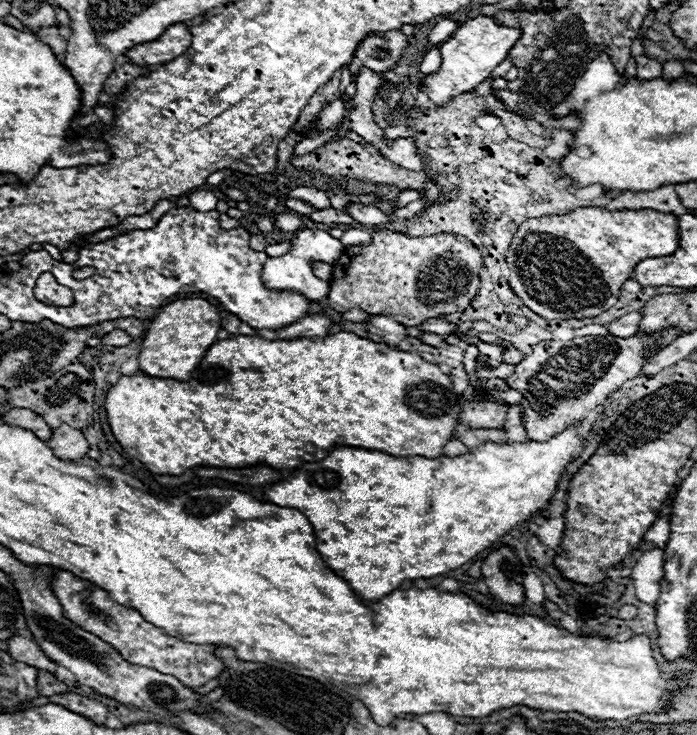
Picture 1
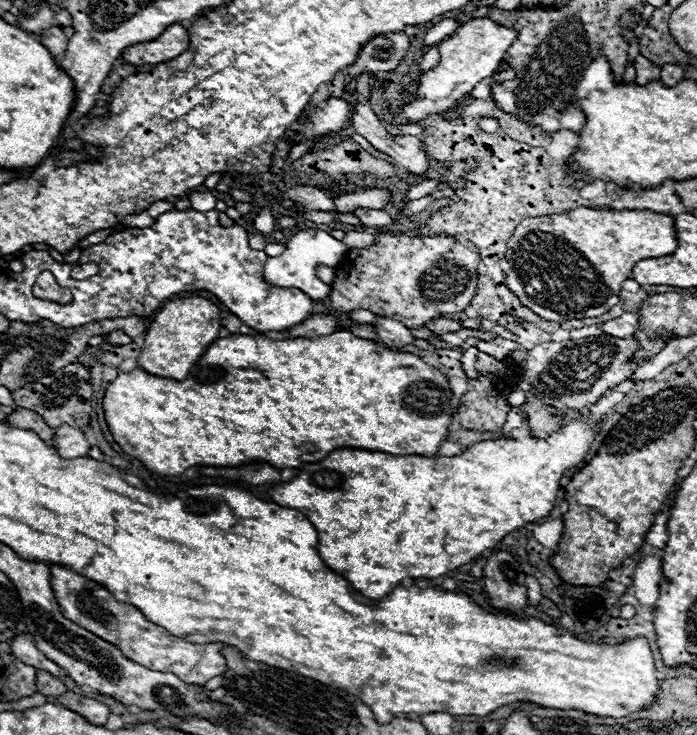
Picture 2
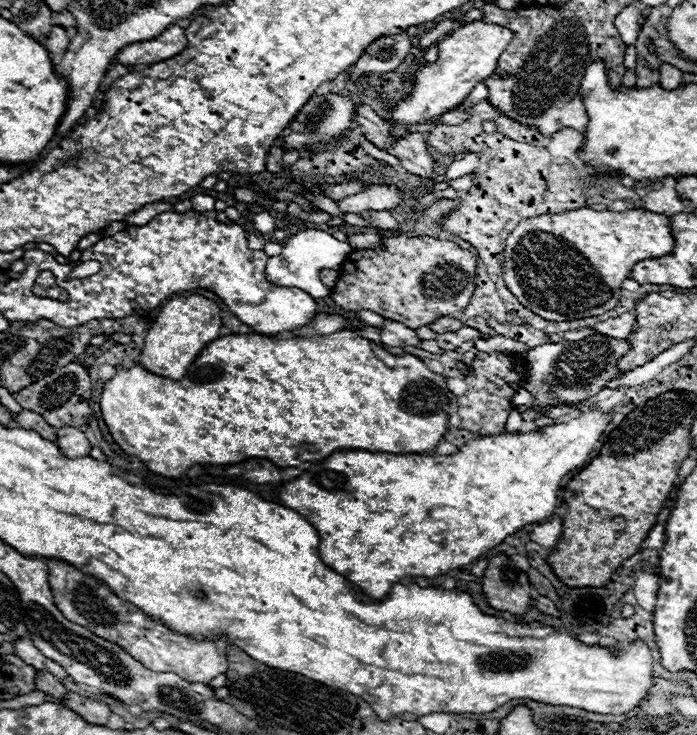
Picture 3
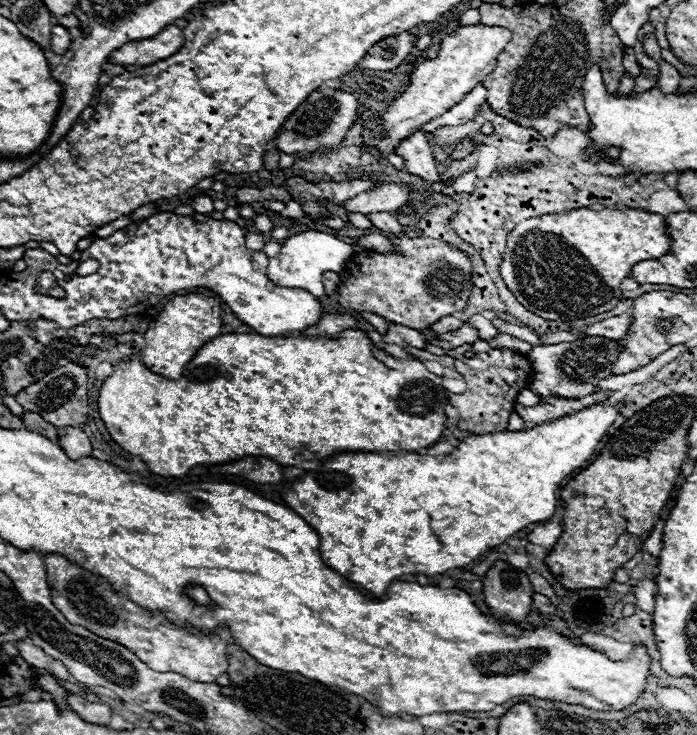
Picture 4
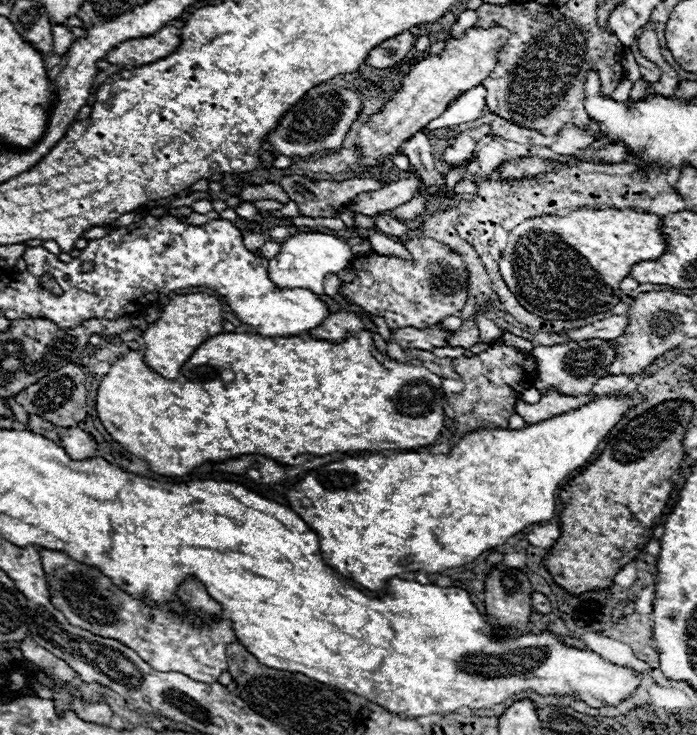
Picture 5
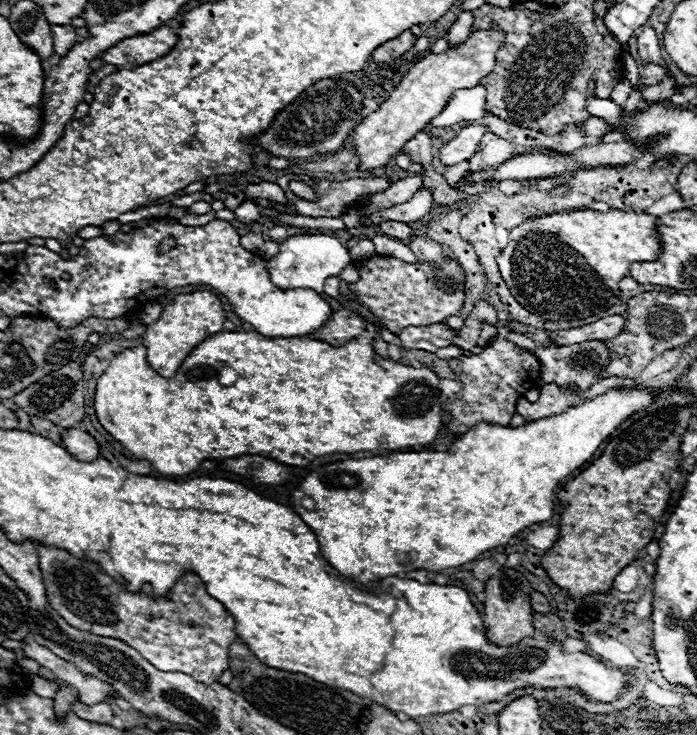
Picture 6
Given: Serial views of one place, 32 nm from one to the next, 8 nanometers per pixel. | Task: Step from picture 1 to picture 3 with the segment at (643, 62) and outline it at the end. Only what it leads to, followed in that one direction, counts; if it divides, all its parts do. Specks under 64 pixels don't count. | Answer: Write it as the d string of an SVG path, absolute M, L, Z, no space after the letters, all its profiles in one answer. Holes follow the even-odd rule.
M638 58L638 66L636 66L636 88L644 90L650 88L652 84L658 84L658 70L652 72L640 58Z

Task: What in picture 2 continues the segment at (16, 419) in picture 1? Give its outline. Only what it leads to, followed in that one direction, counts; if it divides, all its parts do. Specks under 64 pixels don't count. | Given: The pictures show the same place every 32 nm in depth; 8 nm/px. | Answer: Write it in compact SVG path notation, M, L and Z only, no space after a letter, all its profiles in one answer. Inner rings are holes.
M16 410L16 412L10 412L10 418L8 422L12 422L14 426L20 426L24 430L34 430L42 440L52 440L54 438L54 428L50 428L44 418L36 412L30 412L30 410Z

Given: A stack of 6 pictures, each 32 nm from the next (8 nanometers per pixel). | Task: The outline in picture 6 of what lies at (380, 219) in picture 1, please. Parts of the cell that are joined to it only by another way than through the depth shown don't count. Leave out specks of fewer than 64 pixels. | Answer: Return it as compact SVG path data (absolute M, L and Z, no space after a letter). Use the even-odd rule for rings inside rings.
M388 220L388 222L382 222L380 228L382 228L382 232L384 232L386 236L392 236L392 238L398 238L398 240L404 240L404 242L414 236L414 230L412 230L408 224L404 224L404 222Z

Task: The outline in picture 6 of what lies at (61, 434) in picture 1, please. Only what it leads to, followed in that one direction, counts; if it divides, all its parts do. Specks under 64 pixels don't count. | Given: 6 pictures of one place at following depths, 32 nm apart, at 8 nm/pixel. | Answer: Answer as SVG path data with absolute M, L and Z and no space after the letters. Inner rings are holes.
M64 428L62 430L62 446L76 456L78 460L84 462L92 462L96 458L100 458L100 446L98 442L84 430L78 428Z

